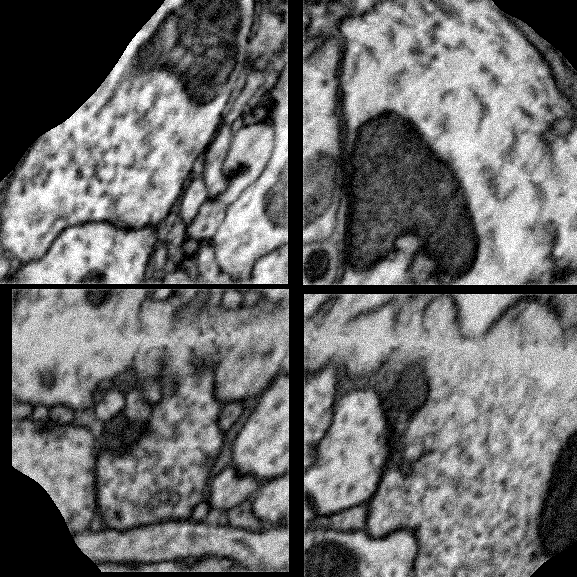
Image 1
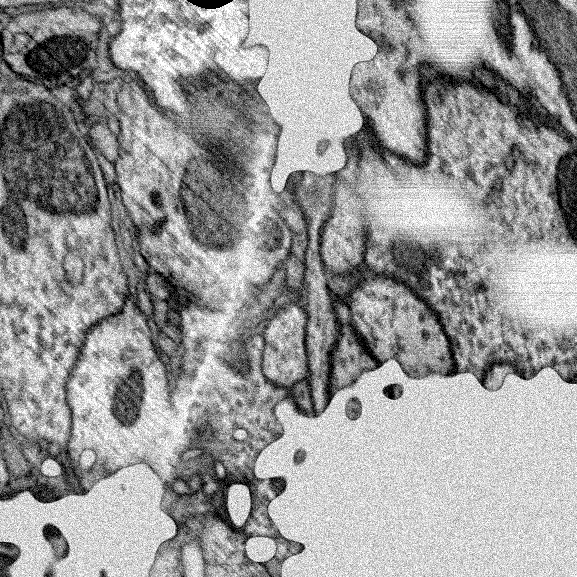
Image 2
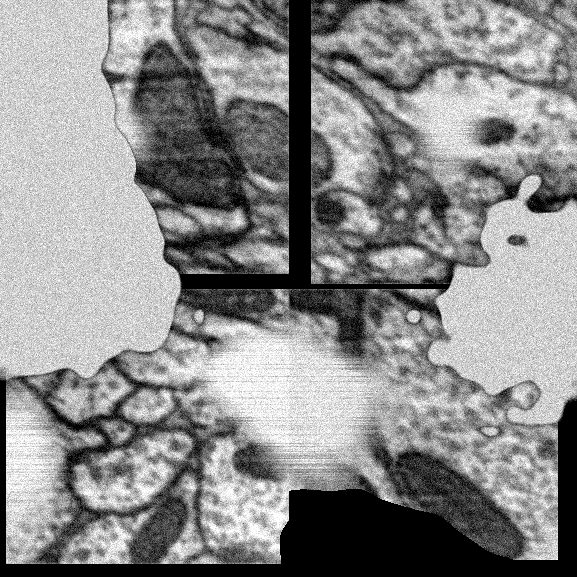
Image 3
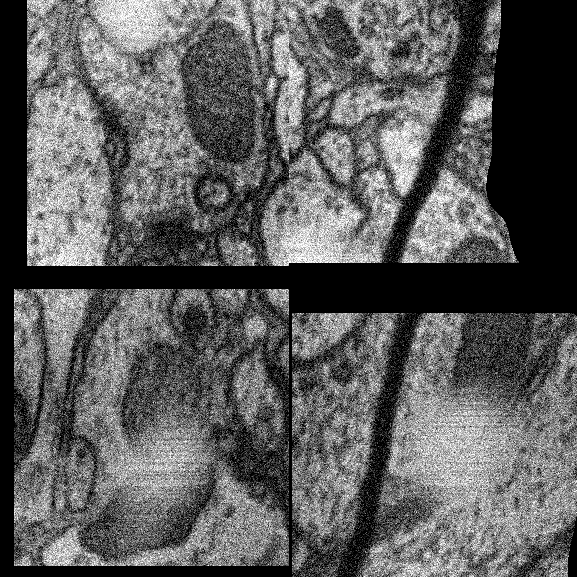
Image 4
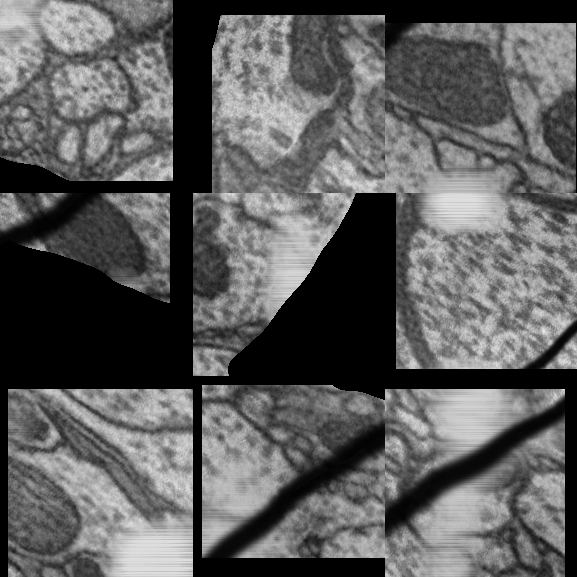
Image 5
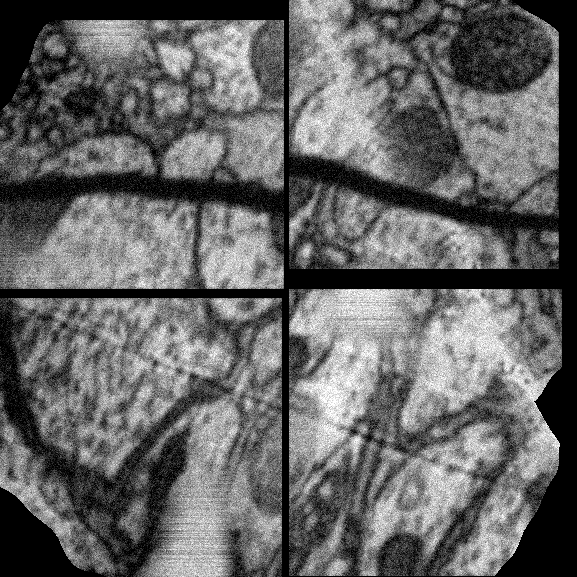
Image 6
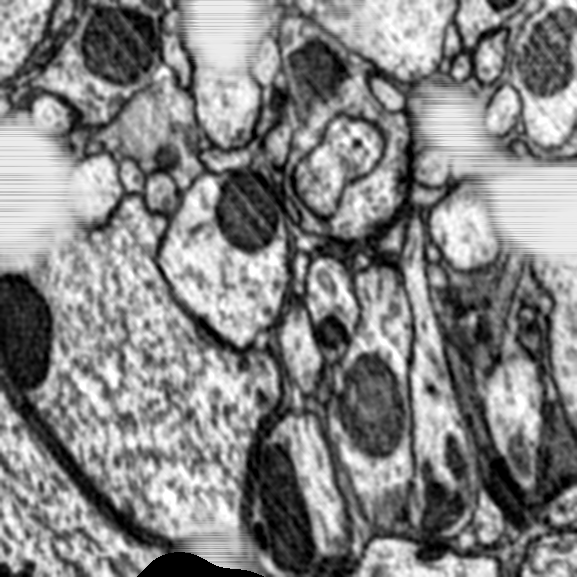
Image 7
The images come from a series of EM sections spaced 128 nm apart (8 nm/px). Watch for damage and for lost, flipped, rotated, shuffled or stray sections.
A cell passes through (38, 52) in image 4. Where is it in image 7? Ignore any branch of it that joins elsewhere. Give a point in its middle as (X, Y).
(505, 108)

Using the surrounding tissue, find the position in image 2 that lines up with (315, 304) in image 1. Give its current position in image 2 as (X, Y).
(293, 251)

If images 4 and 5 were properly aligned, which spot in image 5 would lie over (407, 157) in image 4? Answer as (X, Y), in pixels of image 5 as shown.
(86, 23)

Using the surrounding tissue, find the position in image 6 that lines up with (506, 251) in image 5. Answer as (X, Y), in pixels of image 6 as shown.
(127, 368)

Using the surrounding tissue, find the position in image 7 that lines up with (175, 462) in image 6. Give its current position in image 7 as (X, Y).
(281, 474)

